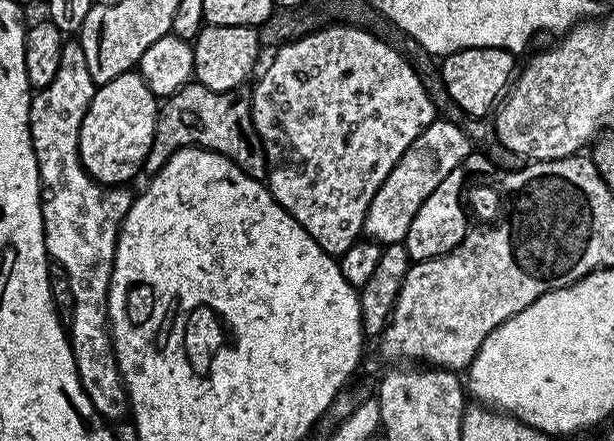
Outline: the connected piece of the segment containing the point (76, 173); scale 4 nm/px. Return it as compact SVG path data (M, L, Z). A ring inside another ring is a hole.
M69 39L61 46L59 67L53 81L47 87L36 90L29 102L29 134L33 140L33 149L37 153L37 166L41 176L41 214L45 220L45 251L56 264L67 271L71 283L71 295L75 299L73 317L67 322L69 344L73 346L73 358L83 391L95 407L95 411L106 422L117 423L130 412L129 392L121 378L121 372L115 359L113 341L109 338L107 314L109 311L109 280L115 259L117 237L121 233L121 220L131 207L134 194L125 187L110 187L94 181L85 170L79 155L79 127L87 107L95 95L97 86L87 71L87 59L83 56L80 40Z

